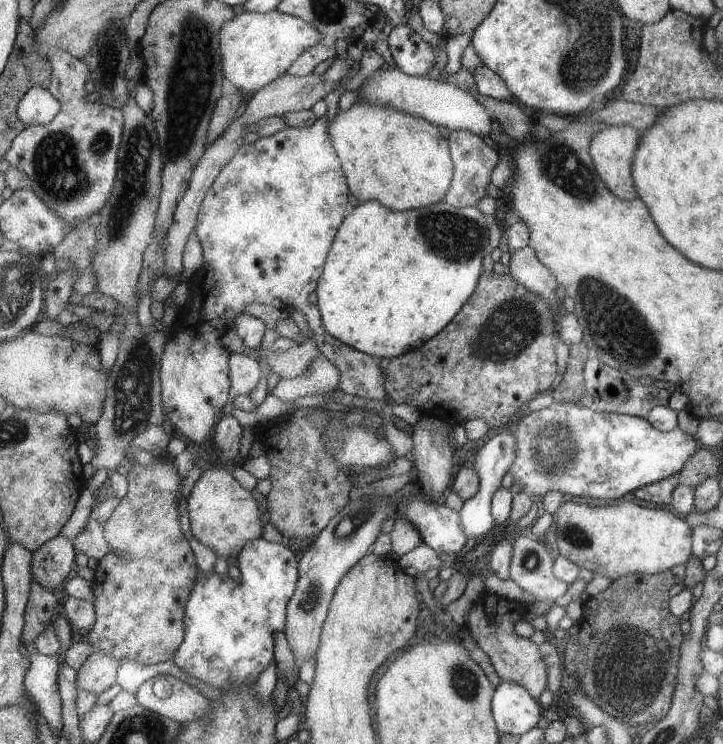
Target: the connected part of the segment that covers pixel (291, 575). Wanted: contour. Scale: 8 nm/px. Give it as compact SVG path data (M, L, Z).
M264 537L248 541L236 561L241 574L239 581L216 571L198 571L198 580L185 606L185 638L171 658L191 677L224 691L231 691L232 687L243 683L256 683L258 676L275 659L276 633L285 631L288 604L299 581L296 556L282 543L272 543Z

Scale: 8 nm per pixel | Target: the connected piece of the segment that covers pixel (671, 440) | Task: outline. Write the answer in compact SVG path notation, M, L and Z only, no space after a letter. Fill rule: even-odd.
M556 400L547 408L525 412L511 431L517 442L517 457L508 472L513 474L515 482L526 485L522 491L536 500L543 498L549 490L578 498L594 498L596 501L618 500L637 488L680 473L689 458L700 448L699 442L682 432L680 427L662 432L645 417L607 413L593 407Z

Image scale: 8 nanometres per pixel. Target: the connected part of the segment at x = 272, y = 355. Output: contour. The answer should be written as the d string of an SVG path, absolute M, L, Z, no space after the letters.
M312 337L286 351L277 351L272 346L265 348L261 344L254 350L258 355L257 361L270 365L271 372L278 374L282 379L296 378L310 366L313 358L320 354L318 345Z

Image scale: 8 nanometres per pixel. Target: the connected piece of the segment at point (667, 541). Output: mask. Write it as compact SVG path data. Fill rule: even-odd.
M569 499L561 502L553 517L559 554L595 575L606 575L611 579L634 573L653 575L678 564L685 564L692 554L692 530L682 518L678 518L676 514L670 514L668 510L640 506L632 500L620 502L620 504L587 506Z

